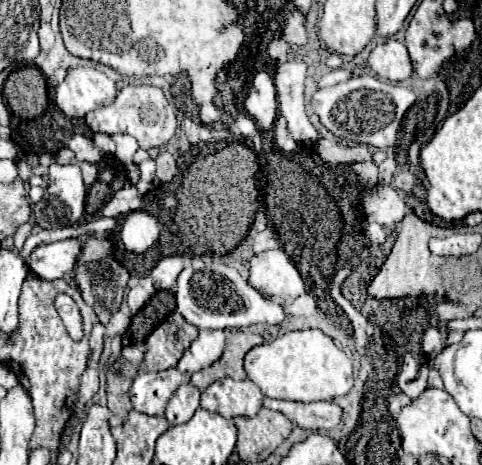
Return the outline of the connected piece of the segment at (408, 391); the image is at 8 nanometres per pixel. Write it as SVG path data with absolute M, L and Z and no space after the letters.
M430 357L428 362L420 367L416 379L406 383L404 387L401 388L402 392L409 396L412 400L417 399L427 388L427 378L433 367L433 358Z

